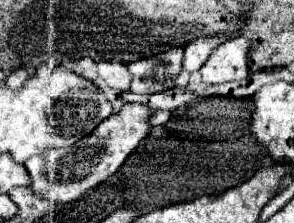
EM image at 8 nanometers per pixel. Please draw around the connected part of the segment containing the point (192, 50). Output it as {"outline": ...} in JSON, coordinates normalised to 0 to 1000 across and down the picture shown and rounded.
{"outline":[[[711,166],[711,175],[670,175],[670,184],[643,193],[629,211],[629,238],[622,238],[622,309],[636,309],[643,327],[677,318],[684,291],[690,291],[690,274],[759,184],[772,184],[772,166]]]}

